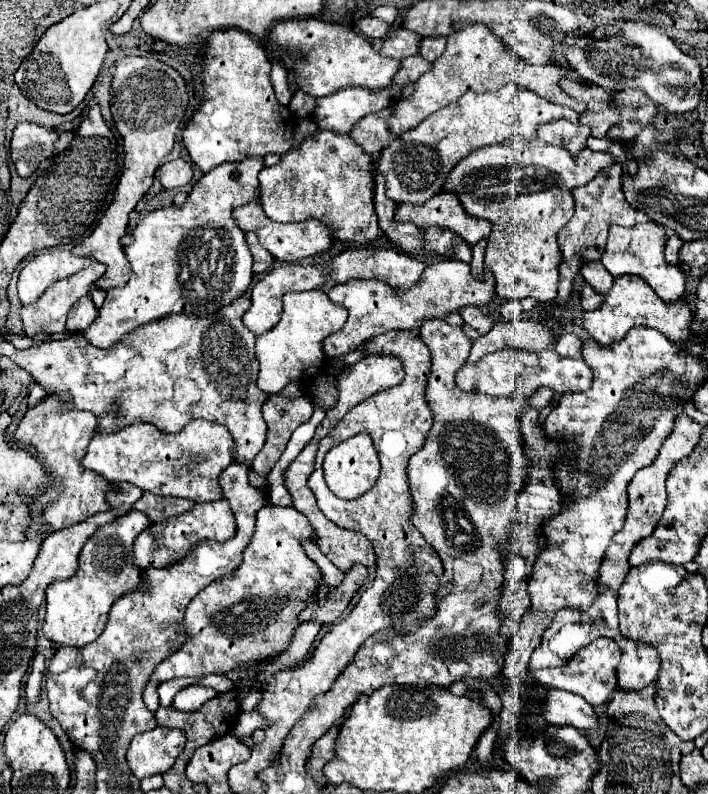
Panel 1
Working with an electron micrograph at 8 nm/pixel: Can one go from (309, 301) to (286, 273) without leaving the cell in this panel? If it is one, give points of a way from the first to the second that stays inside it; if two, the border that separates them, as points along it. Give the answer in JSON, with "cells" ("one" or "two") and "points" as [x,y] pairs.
{"cells":"two","points":[[257,335],[266,334],[279,323],[279,320],[282,318],[282,299],[286,293],[304,292],[319,288]]}

